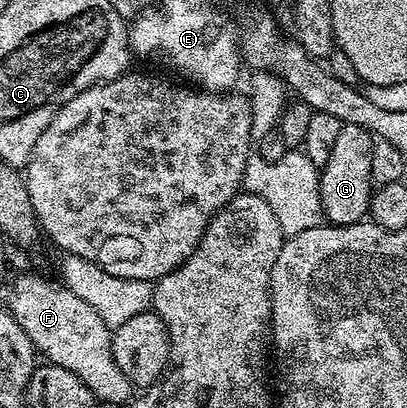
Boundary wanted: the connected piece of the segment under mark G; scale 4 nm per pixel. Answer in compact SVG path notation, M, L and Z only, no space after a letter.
M344 123L341 134L329 153L329 161L319 172L323 217L328 224L336 227L353 225L368 214L373 190L369 165L373 162L374 144L375 139L370 131L361 129L361 125Z

